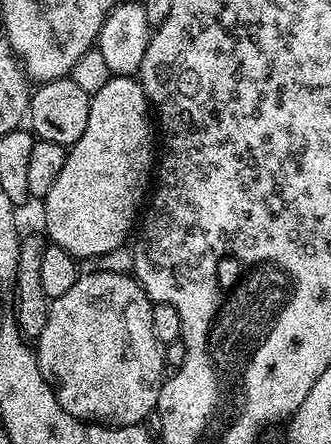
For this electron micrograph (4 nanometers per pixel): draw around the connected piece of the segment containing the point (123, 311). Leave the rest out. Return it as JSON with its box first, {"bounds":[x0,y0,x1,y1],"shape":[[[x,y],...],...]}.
{"bounds":[35,273,166,425],"shape":[[[88,273],[77,276],[66,295],[51,298],[46,327],[35,342],[36,362],[50,383],[58,403],[80,421],[98,425],[138,425],[153,416],[160,388],[166,380],[164,346],[154,335],[153,302],[135,276],[124,273]]]}

